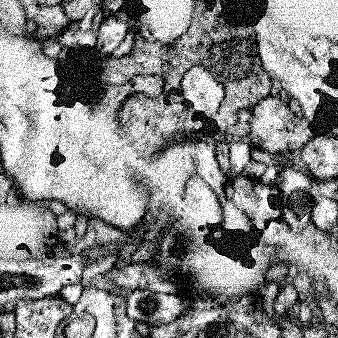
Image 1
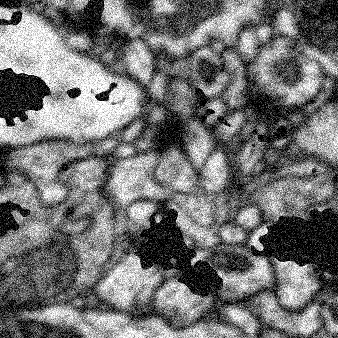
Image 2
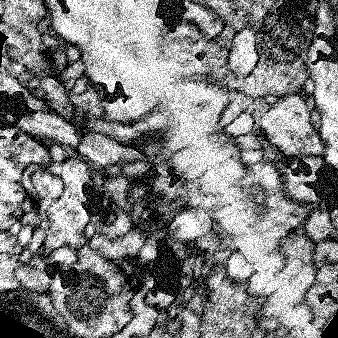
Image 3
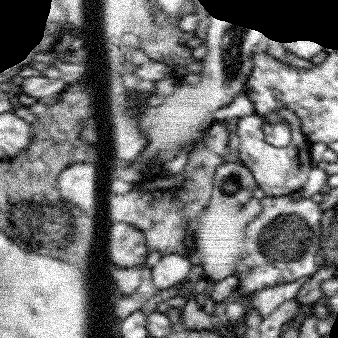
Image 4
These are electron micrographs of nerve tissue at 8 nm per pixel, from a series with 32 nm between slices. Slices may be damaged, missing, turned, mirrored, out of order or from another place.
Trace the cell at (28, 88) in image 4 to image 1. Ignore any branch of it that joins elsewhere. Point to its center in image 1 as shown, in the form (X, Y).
(113, 33)

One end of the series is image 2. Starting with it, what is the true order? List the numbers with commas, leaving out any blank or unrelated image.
2, 3, 1, 4

